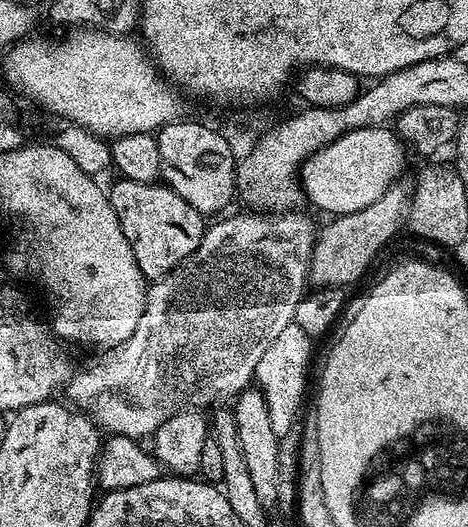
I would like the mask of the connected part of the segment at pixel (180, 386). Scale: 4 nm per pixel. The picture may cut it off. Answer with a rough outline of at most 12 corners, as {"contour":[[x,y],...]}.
{"contour":[[300,211],[210,223],[64,399],[140,441],[250,387],[293,323]]}

